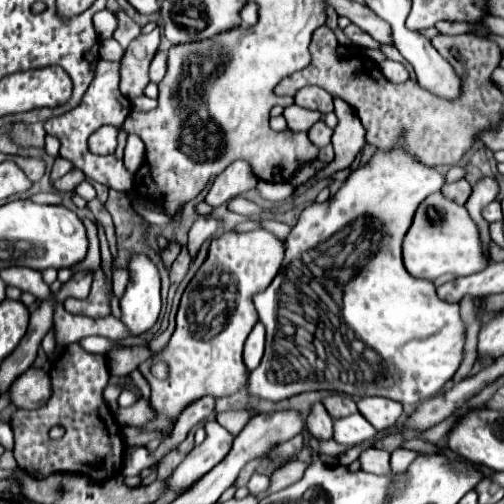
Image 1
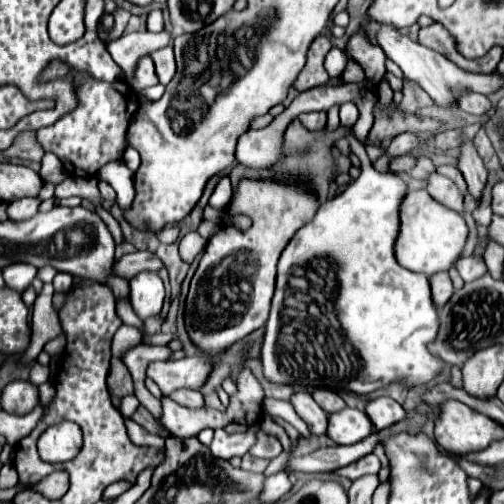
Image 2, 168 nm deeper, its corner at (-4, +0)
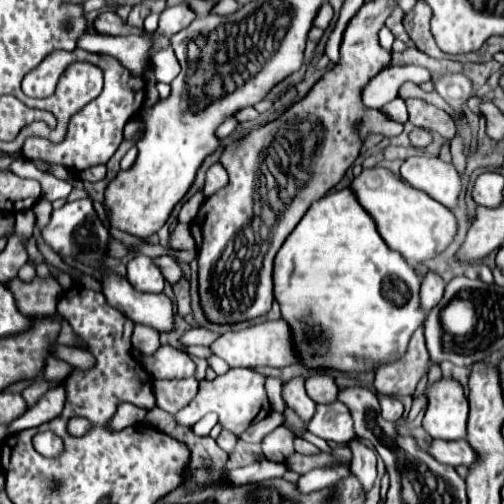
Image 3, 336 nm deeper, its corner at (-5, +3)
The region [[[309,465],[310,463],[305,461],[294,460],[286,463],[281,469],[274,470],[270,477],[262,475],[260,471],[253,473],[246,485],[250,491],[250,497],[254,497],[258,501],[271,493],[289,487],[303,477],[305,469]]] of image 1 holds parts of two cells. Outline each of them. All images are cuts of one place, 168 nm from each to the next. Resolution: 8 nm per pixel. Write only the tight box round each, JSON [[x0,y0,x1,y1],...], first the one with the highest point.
[[253,460,310,500],[246,471,270,497]]

